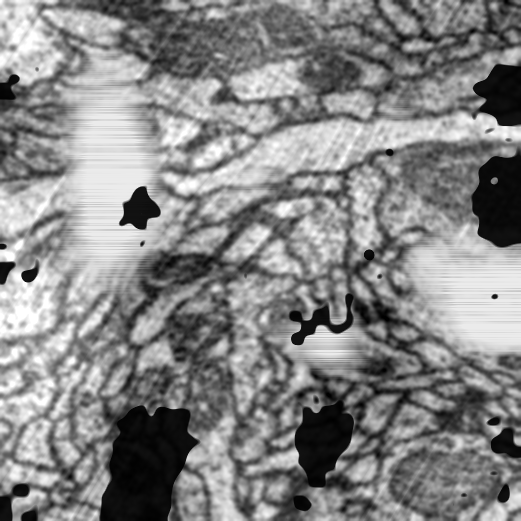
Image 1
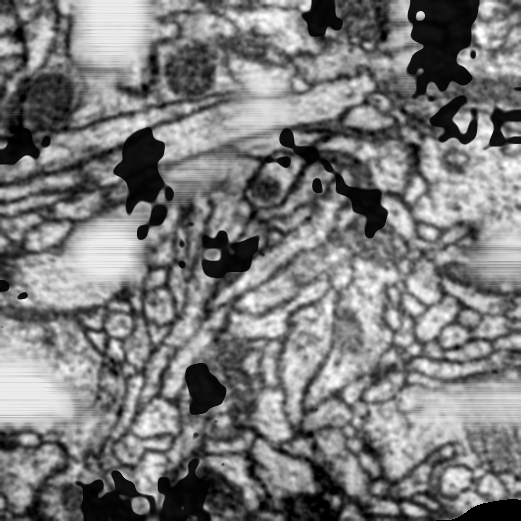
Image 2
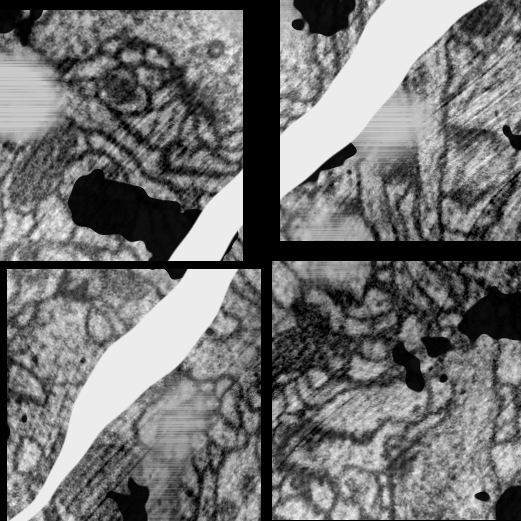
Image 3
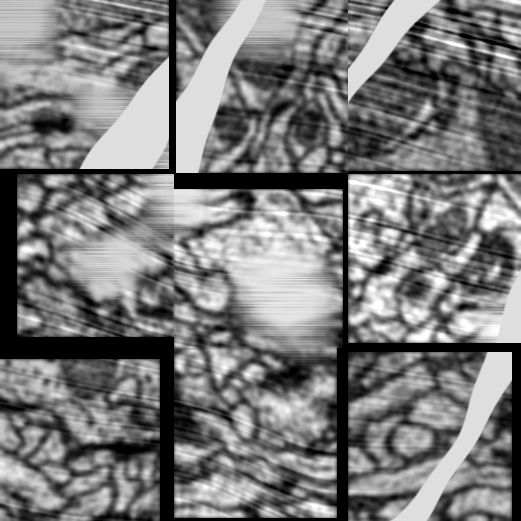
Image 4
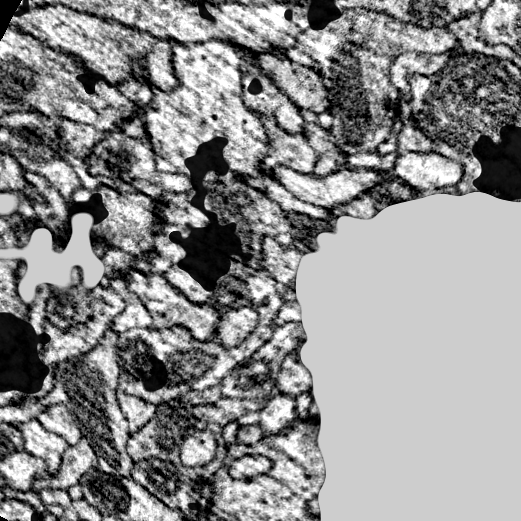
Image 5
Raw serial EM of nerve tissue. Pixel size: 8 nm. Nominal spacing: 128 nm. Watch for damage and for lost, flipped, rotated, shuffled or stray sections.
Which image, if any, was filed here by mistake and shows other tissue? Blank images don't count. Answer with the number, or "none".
none

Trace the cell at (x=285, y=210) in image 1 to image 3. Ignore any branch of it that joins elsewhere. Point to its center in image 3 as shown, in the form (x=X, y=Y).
(x=373, y=207)

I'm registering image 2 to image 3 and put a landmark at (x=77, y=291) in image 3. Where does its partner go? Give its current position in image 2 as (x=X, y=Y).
(x=344, y=404)

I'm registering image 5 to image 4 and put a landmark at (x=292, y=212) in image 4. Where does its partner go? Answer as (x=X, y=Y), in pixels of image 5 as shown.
(x=153, y=101)

